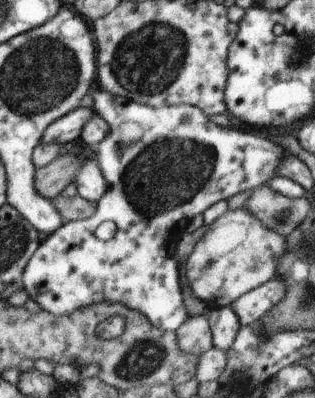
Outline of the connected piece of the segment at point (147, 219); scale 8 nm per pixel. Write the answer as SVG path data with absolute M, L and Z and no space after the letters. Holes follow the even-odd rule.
M98 86L91 93L93 108L109 127L107 136L94 149L97 164L108 181L108 191L97 202L91 218L69 221L40 243L36 254L28 263L23 276L25 290L31 300L39 304L41 310L65 316L89 308L93 304L109 302L124 304L129 310L141 312L152 325L165 331L177 331L189 318L183 304L183 294L177 274L177 242L182 239L181 230L193 216L203 214L211 204L227 200L235 194L265 185L277 177L277 166L285 154L291 154L270 138L250 129L221 127L195 106L173 104L152 107L124 96L113 96ZM103 222L115 224L113 238L103 241L95 235L95 229Z

